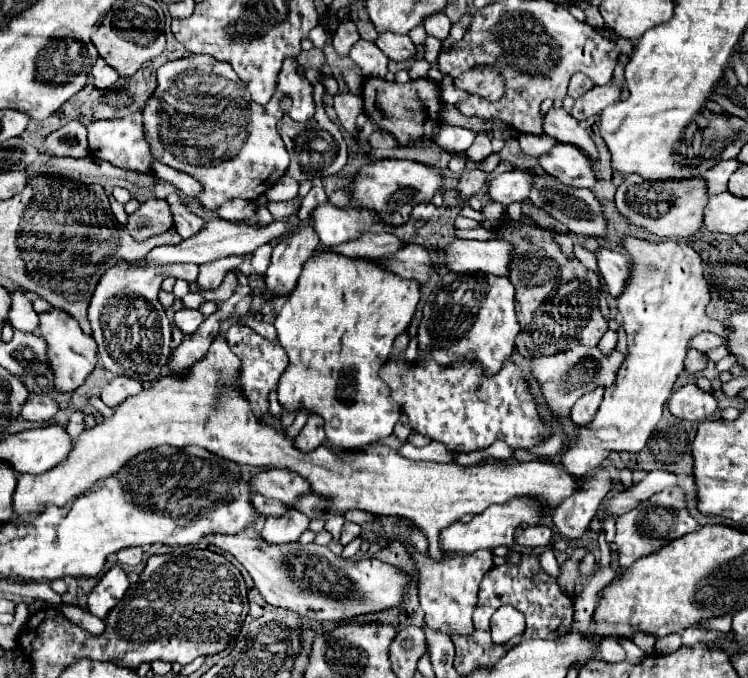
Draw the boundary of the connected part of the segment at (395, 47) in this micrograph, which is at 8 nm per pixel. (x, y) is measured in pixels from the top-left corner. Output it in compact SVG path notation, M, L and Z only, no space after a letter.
M381 33L377 39L377 47L393 61L409 61L409 59L415 59L417 55L417 47L407 35Z

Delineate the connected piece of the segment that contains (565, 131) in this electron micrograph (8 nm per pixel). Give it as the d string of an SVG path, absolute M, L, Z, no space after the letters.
M551 107L545 115L543 121L543 129L547 135L551 135L553 139L561 141L561 143L573 143L577 147L581 147L593 161L597 161L597 147L593 143L593 139L589 137L589 133L579 125L577 119L573 119L569 113L565 113L563 109L555 109Z

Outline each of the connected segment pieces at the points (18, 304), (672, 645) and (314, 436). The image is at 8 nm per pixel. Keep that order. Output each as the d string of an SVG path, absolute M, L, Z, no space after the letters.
M19 289L13 291L9 323L13 325L13 329L25 331L25 333L33 333L37 329L37 325L39 325L39 317L31 307L31 299L25 293L21 293Z
M679 633L665 635L665 637L657 639L657 643L655 643L655 649L657 649L661 655L665 655L665 653L673 653L673 651L679 649L679 647L681 647L681 635L679 635Z
M309 413L309 419L305 423L305 427L301 429L301 433L295 437L295 445L301 451L313 451L315 447L319 447L321 443L325 443L325 431L323 431L323 419L317 413Z

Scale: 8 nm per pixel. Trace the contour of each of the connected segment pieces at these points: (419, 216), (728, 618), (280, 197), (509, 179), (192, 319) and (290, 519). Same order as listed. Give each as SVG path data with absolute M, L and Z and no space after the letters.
M421 203L413 208L411 217L417 223L421 223L421 221L427 221L433 215L433 211L435 211L435 205L433 203Z
M724 615L717 617L717 619L711 619L711 621L703 621L699 627L703 631L717 631L717 633L723 633L723 631L729 631L732 625L732 615Z
M283 175L277 185L273 189L269 189L265 195L269 201L289 201L295 199L299 191L299 183L295 179L291 179L289 175Z
M531 169L505 171L489 181L489 197L501 205L509 205L513 201L521 203L529 197L533 179L537 179L537 173Z
M181 309L173 315L175 325L183 331L183 333L193 333L197 331L197 327L203 323L205 315L201 315L201 311L193 311L193 309Z
M287 509L281 517L265 519L261 537L267 543L293 543L301 537L301 533L309 527L309 517L299 509Z

